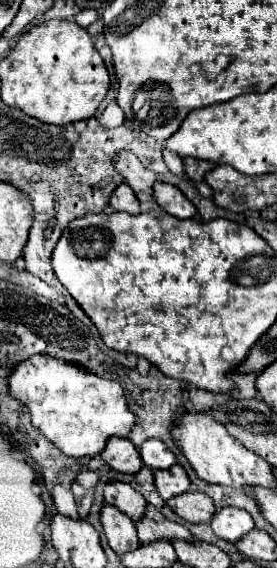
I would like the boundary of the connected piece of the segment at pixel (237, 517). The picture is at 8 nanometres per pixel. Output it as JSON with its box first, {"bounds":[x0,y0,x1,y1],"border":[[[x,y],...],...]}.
{"bounds":[211,507,255,543],"border":[[[223,507],[221,511],[217,511],[213,515],[211,527],[213,527],[217,537],[221,537],[221,539],[225,539],[229,543],[237,543],[255,525],[253,525],[253,519],[251,519],[251,515],[247,511],[237,509],[237,507]]]}

